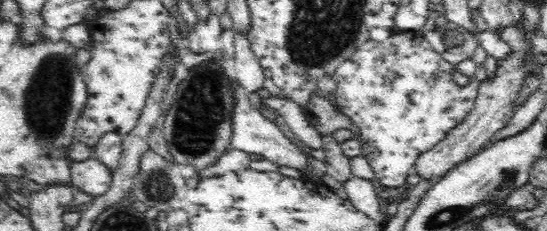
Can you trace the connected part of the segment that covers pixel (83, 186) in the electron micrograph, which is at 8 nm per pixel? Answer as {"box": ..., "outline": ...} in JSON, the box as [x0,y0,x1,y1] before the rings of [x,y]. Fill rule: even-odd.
{"box":[70,159,113,196],"outline":[[[99,159],[76,162],[70,166],[72,184],[76,190],[93,196],[105,194],[111,187],[113,169],[105,166]]]}

